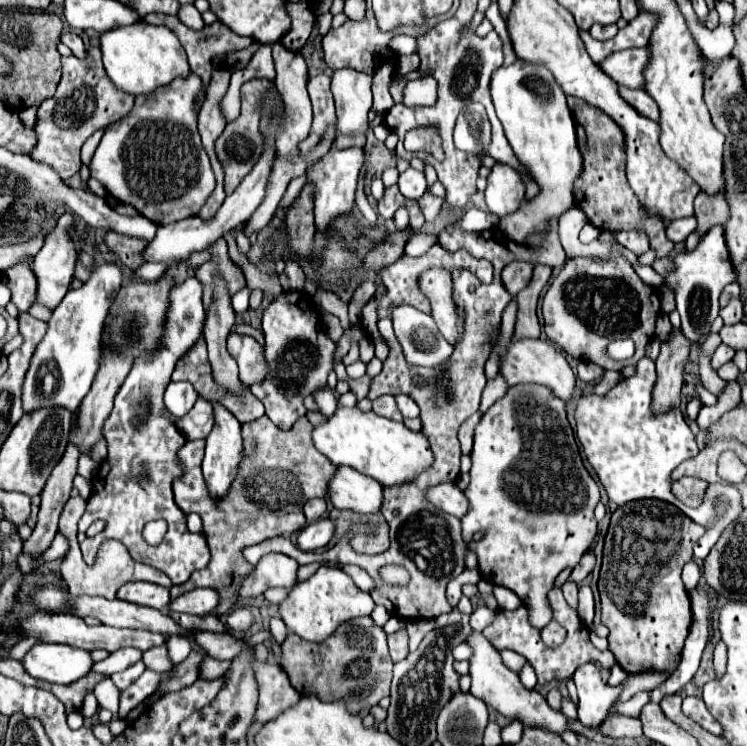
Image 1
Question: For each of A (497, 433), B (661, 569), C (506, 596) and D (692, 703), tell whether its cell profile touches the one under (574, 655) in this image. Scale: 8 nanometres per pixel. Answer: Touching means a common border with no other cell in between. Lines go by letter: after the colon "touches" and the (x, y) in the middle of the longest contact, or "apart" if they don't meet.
A: touches (529, 618)
B: touches (613, 655)
C: touches (510, 610)
D: apart

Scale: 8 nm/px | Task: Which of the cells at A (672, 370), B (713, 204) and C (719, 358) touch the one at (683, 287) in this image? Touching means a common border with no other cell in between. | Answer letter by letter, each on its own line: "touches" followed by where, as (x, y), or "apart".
A: touches (685, 335)
B: touches (711, 226)
C: apart

